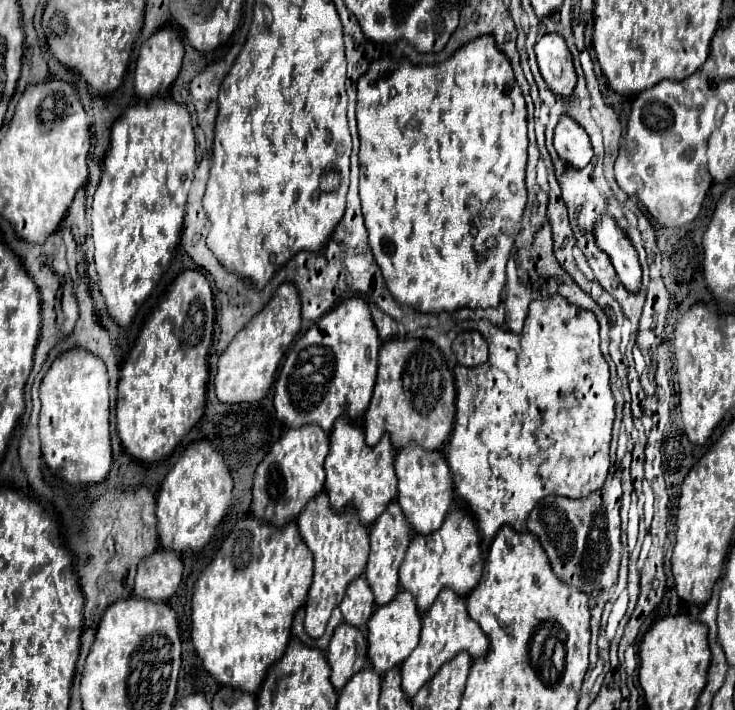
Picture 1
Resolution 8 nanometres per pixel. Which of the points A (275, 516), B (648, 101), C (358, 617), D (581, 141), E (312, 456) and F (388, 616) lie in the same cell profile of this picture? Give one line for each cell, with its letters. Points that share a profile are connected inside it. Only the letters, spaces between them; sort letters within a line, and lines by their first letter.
A E
B
C
D
F

